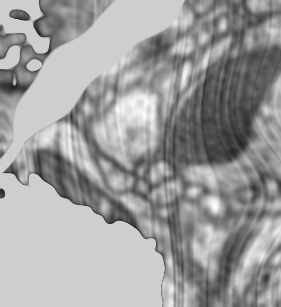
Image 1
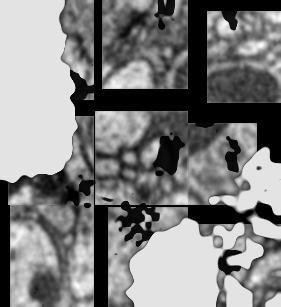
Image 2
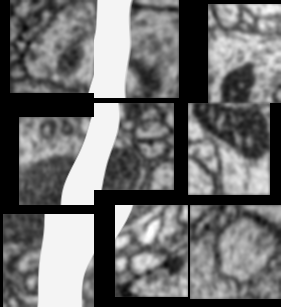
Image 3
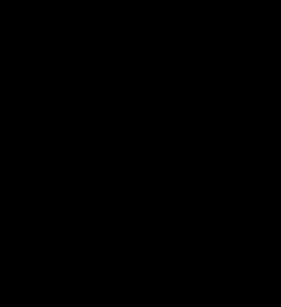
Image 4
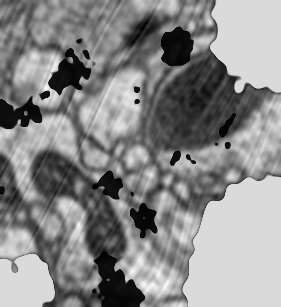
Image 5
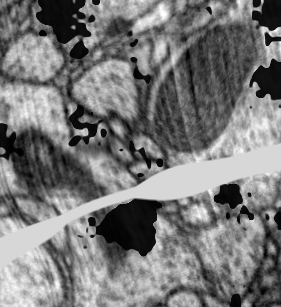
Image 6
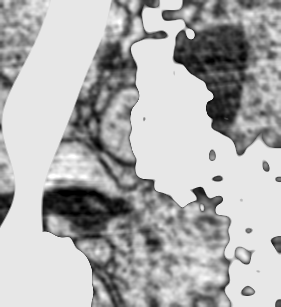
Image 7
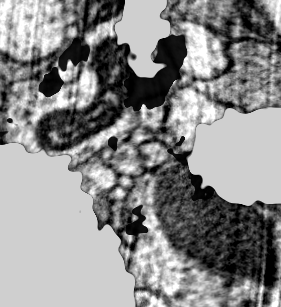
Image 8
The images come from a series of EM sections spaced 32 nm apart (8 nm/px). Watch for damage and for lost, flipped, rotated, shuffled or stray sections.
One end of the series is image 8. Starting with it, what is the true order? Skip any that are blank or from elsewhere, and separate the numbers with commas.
8, 5, 1, 3, 6, 7, 2

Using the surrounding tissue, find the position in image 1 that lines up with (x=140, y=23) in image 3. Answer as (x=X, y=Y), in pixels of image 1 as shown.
(x=197, y=297)

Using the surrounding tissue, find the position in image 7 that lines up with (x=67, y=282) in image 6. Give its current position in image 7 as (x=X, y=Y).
(x=110, y=289)

